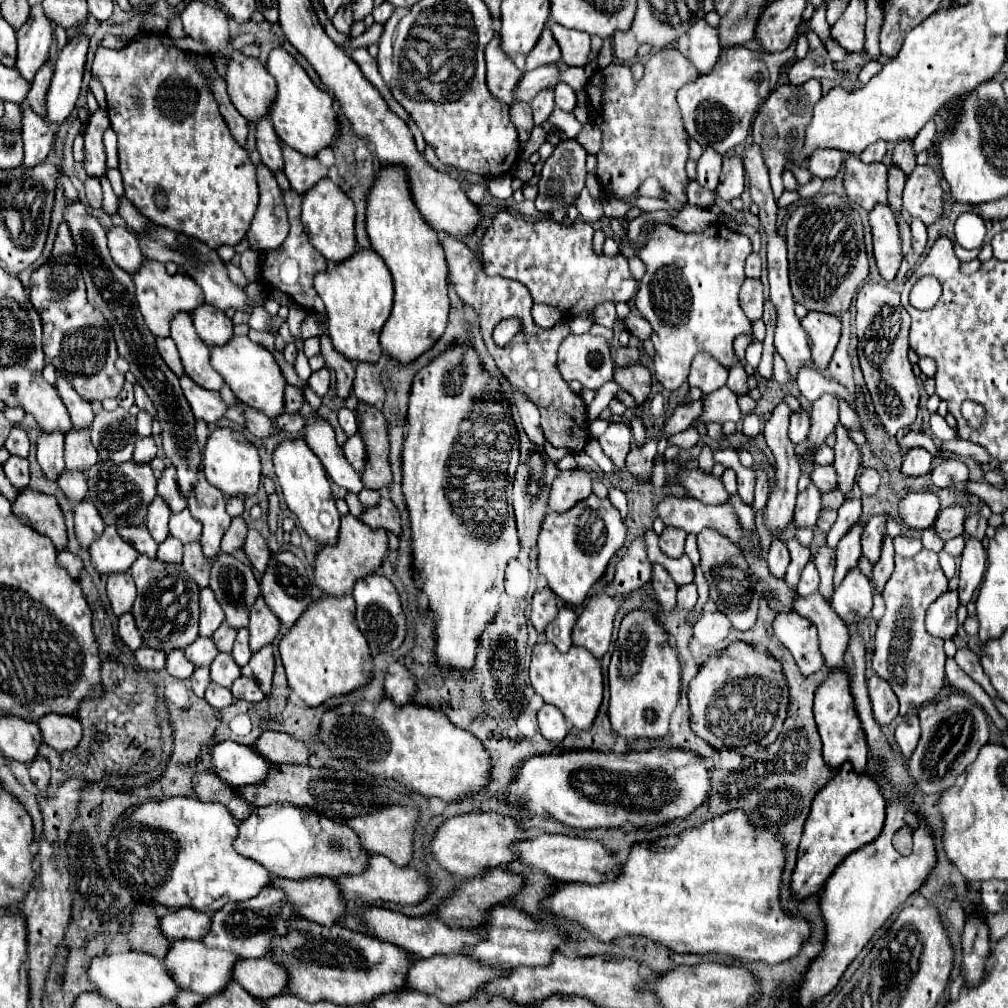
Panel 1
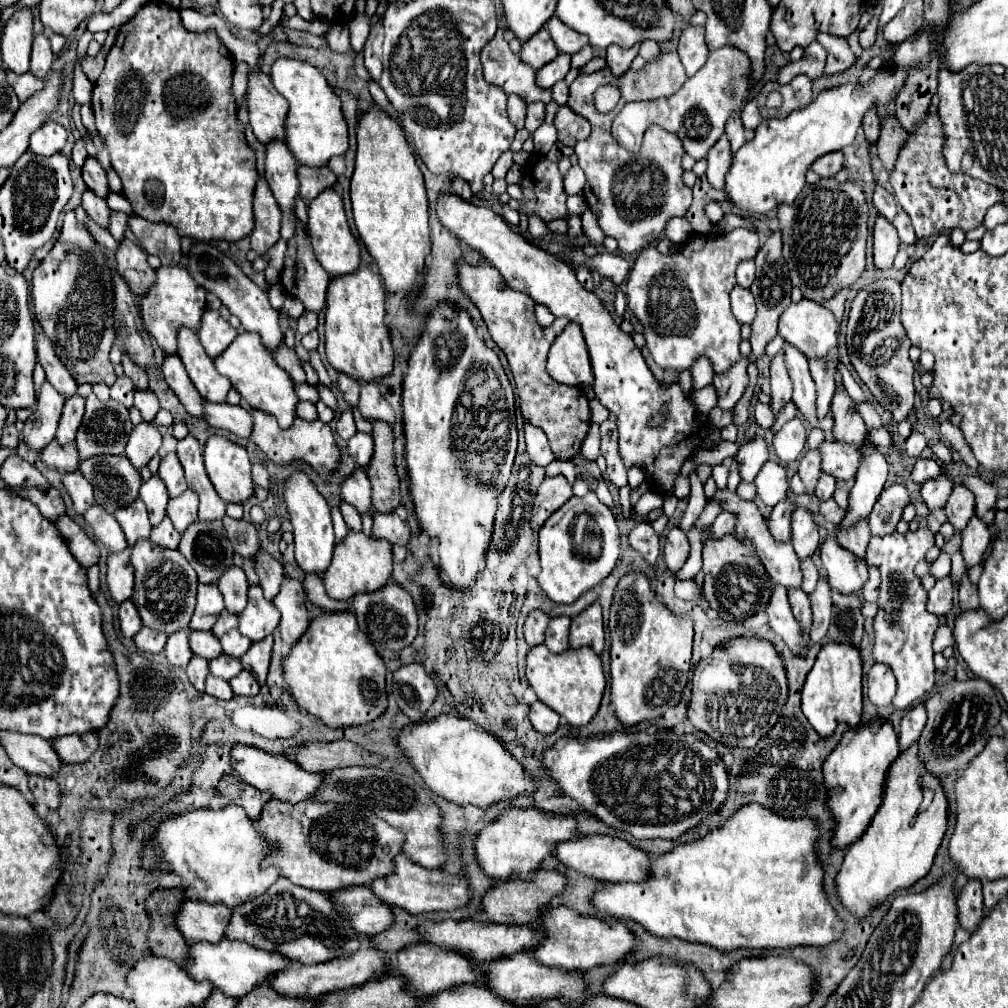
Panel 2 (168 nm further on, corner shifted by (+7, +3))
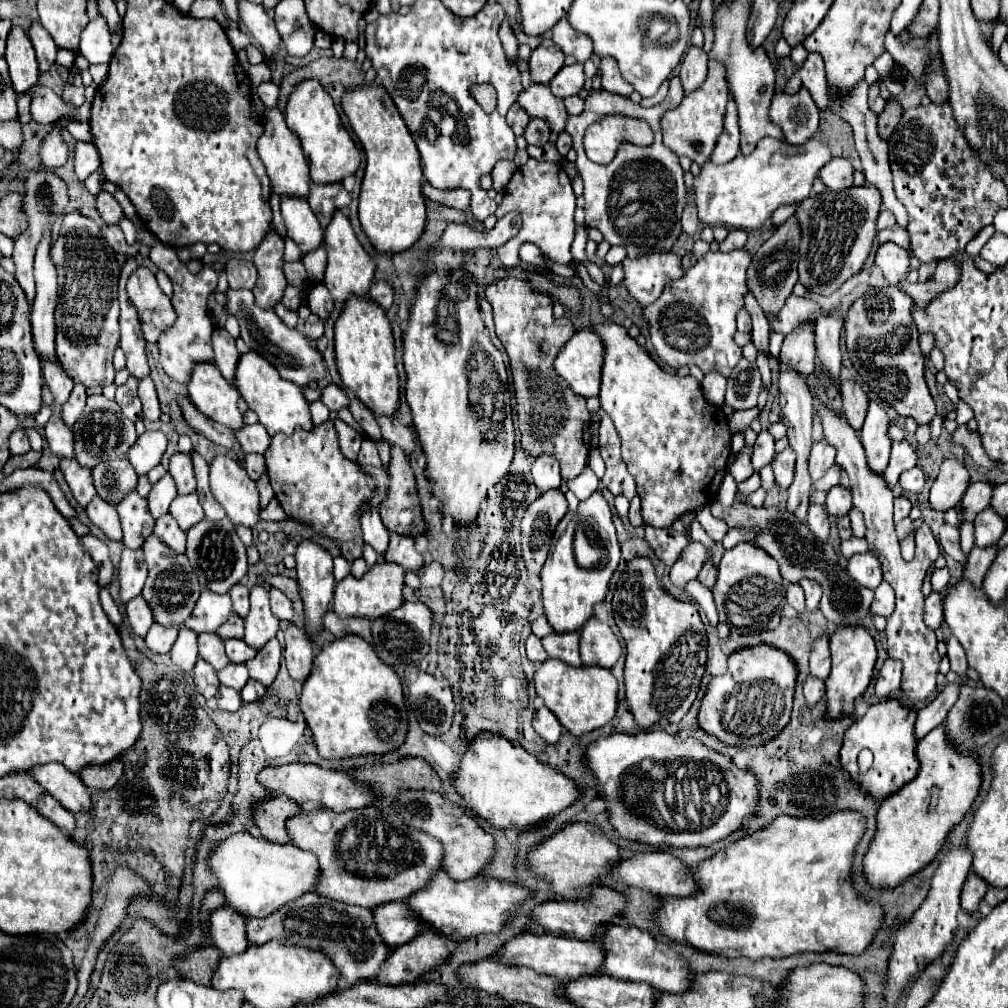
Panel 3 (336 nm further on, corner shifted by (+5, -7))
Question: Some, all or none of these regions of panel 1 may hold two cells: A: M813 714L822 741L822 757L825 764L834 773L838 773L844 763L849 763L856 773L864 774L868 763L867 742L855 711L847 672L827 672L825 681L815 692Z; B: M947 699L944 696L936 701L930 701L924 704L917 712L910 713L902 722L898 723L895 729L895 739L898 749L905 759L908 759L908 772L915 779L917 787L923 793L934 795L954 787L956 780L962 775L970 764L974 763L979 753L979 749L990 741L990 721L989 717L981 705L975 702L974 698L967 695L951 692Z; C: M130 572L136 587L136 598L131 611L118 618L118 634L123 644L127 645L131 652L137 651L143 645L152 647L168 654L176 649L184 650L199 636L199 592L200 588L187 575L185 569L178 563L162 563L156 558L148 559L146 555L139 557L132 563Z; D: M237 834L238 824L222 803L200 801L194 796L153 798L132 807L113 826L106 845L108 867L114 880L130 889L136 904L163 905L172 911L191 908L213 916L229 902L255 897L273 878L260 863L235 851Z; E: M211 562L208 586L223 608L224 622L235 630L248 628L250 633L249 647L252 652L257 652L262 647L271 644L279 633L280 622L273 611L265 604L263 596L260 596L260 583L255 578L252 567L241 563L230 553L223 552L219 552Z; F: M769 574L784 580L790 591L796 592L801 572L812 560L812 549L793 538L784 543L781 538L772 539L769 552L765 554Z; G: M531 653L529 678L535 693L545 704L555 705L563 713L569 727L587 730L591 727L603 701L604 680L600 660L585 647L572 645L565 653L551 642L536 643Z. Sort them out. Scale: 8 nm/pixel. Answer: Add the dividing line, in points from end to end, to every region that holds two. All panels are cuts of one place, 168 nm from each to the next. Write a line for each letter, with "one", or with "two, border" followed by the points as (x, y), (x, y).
A: one
B: two, border (917, 712), (919, 738), (916, 747), (908, 759)
C: two, border (130, 611), (136, 628), (143, 644)
D: one
E: two, border (259, 595), (249, 609), (248, 627)
F: two, border (786, 544), (789, 561), (783, 575), (784, 579)
G: one

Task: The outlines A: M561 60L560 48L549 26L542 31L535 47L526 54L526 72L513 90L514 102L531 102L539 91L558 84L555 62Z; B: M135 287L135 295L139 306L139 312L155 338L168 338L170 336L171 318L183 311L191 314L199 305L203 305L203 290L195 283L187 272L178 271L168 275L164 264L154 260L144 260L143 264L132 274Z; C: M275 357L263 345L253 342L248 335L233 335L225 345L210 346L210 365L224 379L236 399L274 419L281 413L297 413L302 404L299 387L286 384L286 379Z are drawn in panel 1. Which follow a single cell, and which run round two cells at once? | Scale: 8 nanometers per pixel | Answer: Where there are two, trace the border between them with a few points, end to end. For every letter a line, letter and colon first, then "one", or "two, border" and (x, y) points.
A: two, border (554, 64), (544, 64), (526, 71)
B: one
C: two, border (286, 384), (283, 390), (284, 411)

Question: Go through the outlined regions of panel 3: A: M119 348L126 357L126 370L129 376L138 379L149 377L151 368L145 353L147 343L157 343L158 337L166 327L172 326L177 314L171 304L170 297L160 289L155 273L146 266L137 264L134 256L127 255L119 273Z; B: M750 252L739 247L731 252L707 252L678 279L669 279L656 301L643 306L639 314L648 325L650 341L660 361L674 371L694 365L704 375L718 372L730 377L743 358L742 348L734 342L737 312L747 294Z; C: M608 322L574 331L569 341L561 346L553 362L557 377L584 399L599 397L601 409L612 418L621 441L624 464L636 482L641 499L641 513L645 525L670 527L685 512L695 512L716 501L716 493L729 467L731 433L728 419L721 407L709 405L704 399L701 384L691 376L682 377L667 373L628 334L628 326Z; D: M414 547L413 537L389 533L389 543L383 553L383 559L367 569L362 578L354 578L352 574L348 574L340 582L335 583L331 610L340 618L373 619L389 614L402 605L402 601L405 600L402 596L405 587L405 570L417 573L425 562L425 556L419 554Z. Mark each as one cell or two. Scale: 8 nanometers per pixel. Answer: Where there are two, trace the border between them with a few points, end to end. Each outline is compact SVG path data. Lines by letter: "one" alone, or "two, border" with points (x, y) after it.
A: two, border (139, 265), (127, 277), (126, 293), (136, 311), (141, 331), (147, 342)
B: one
C: two, border (589, 328), (598, 336), (602, 345), (599, 396)
D: two, border (383, 559), (398, 563), (405, 569)

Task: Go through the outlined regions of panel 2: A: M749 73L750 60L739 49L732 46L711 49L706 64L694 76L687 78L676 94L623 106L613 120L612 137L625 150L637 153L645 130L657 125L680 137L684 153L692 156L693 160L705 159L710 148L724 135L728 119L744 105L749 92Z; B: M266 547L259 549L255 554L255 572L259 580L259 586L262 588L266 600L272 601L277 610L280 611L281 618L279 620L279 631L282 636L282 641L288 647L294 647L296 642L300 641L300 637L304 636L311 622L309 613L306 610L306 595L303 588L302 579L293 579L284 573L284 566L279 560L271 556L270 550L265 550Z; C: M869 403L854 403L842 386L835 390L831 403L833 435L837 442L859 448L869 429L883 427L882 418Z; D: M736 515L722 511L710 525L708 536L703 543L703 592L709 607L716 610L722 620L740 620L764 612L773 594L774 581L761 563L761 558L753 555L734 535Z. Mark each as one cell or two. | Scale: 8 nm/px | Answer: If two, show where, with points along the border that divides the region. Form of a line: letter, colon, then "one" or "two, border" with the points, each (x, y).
A: one
B: two, border (285, 575), (279, 590), (270, 600)
C: two, border (856, 403), (855, 409), (868, 429)
D: two, border (733, 534), (727, 533), (718, 539), (708, 536)

